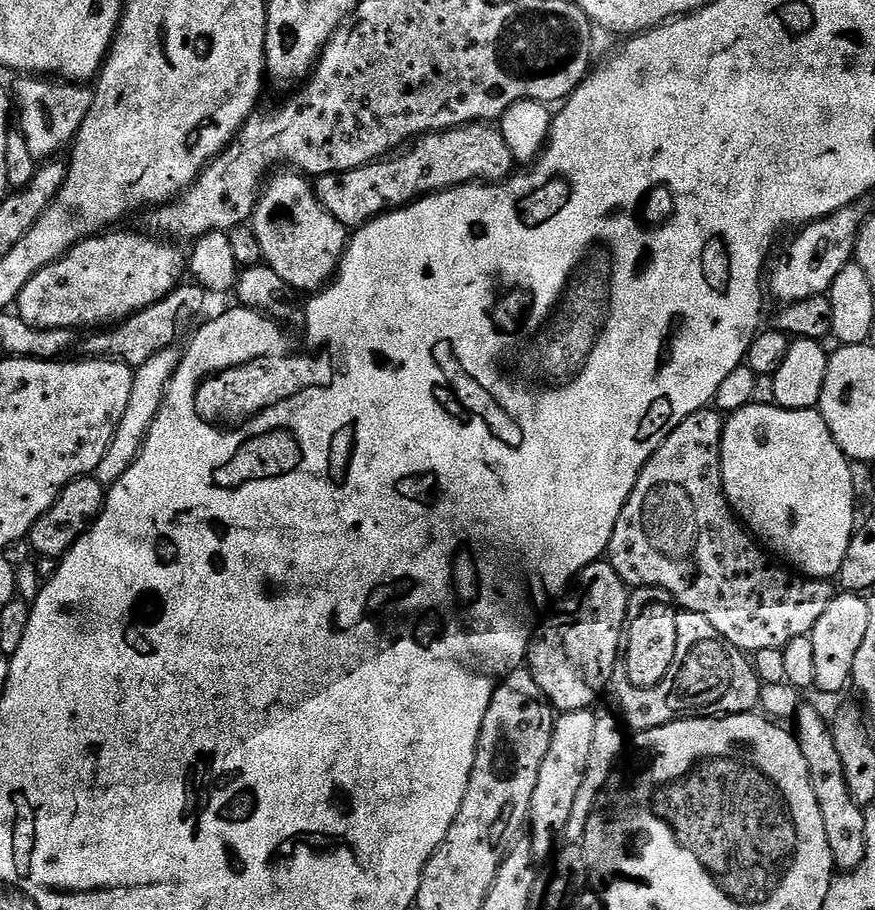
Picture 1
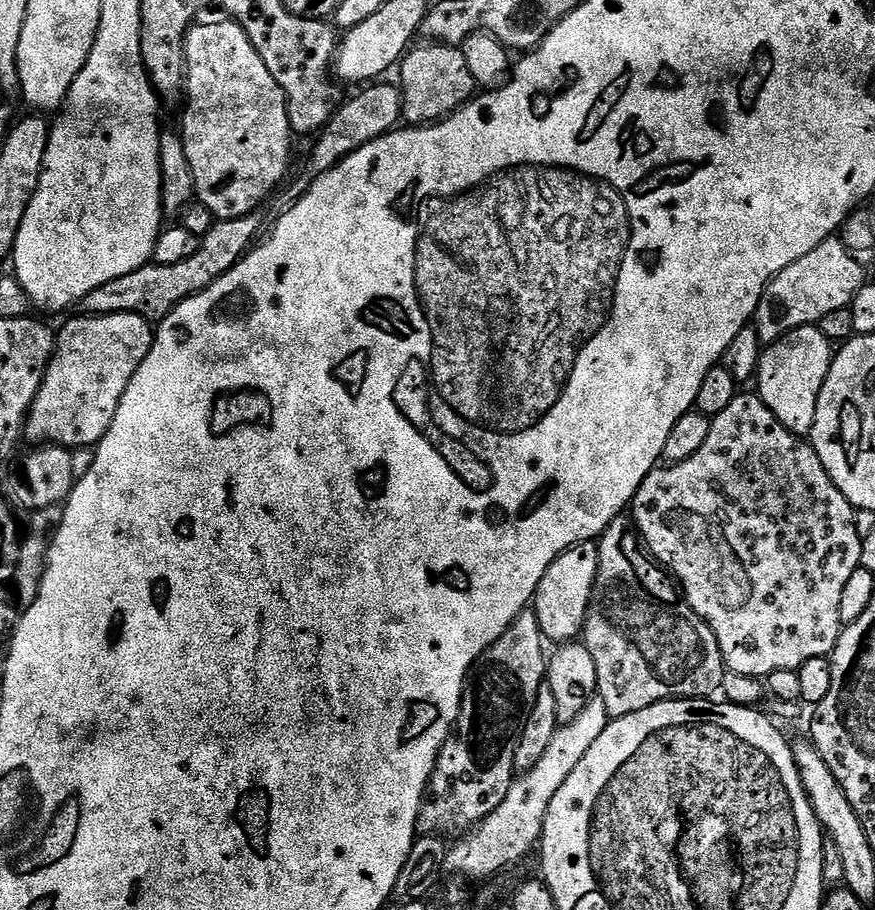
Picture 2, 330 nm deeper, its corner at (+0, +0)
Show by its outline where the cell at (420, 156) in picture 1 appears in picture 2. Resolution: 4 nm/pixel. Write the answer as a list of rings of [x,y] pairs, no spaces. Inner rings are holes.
[[[443,42],[423,43],[409,47],[398,65],[404,94],[403,119],[412,126],[432,124],[452,115],[473,99],[478,88],[474,74],[470,74],[470,66],[466,64],[463,47]]]

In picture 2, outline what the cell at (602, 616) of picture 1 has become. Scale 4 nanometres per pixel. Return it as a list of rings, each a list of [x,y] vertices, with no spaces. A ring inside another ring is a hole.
[[[592,542],[574,545],[546,570],[534,597],[534,611],[549,641],[572,642],[583,633],[593,607],[592,591],[597,591],[601,576],[600,550]]]

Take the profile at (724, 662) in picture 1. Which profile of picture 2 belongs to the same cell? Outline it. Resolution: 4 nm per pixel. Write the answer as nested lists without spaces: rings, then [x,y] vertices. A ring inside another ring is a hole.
[[[622,514],[618,518],[614,518],[614,522],[610,522],[610,526],[605,530],[603,536],[599,537],[598,547],[600,550],[600,566],[602,569],[602,592],[604,588],[604,608],[608,611],[608,616],[593,611],[588,617],[588,623],[584,627],[582,633],[582,642],[590,650],[590,654],[594,654],[594,664],[598,666],[598,686],[596,687],[598,698],[603,701],[608,711],[609,717],[625,716],[626,714],[634,714],[638,710],[646,710],[646,706],[654,706],[663,700],[683,700],[685,698],[704,698],[709,694],[716,694],[721,691],[721,684],[724,680],[726,669],[724,666],[724,655],[718,646],[718,638],[713,628],[706,623],[703,618],[694,611],[686,602],[680,602],[680,605],[671,604],[668,601],[668,588],[664,585],[664,576],[666,572],[663,567],[654,565],[653,557],[650,555],[648,545],[645,544],[643,536],[641,536],[635,519],[631,515]]]

